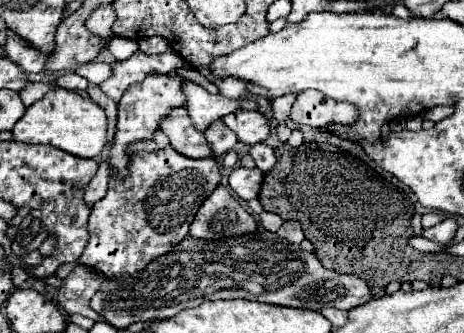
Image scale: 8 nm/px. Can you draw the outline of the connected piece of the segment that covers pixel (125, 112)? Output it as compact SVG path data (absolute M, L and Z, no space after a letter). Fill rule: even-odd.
M150 75L142 83L132 85L118 103L118 125L116 125L116 141L110 151L110 167L124 169L128 165L130 153L126 153L128 143L140 139L152 139L152 133L158 129L162 117L170 113L172 107L186 105L186 99L180 91L184 77L180 75Z

